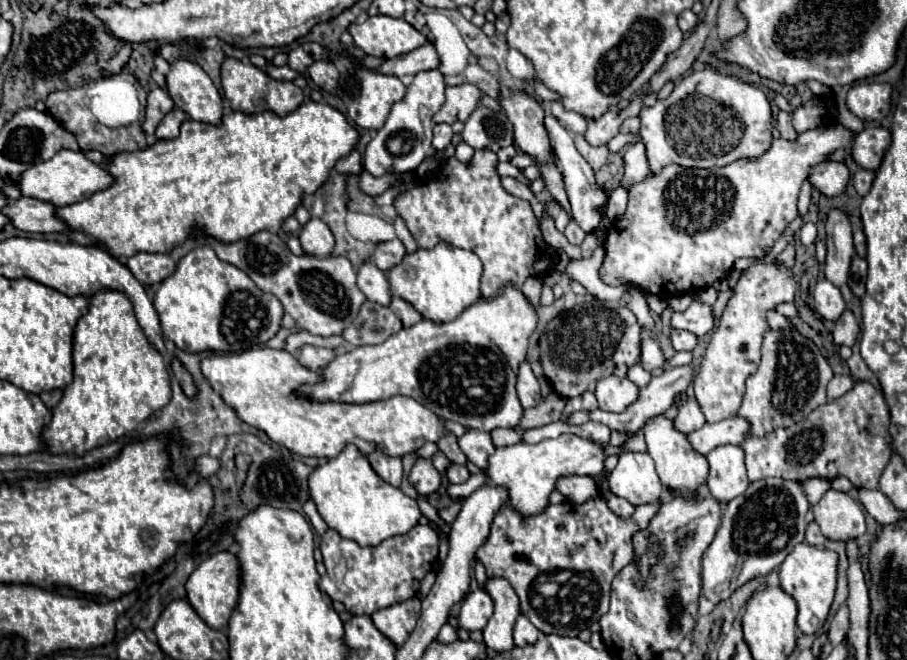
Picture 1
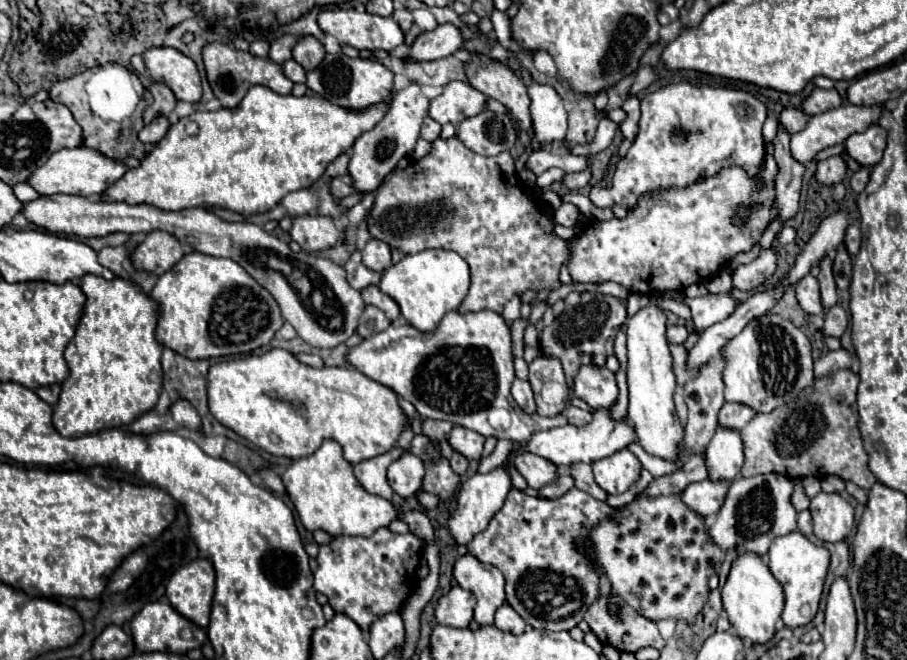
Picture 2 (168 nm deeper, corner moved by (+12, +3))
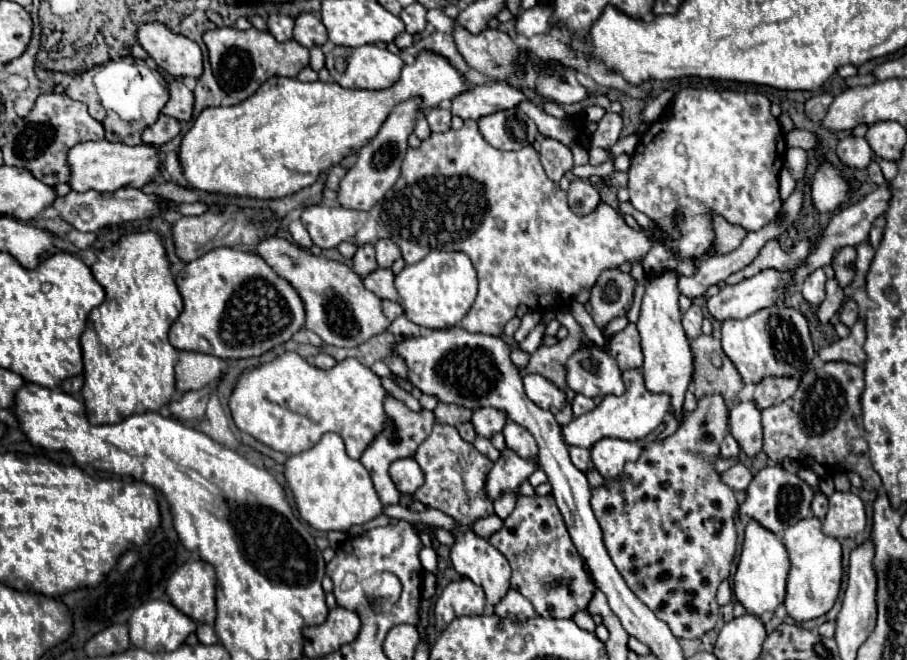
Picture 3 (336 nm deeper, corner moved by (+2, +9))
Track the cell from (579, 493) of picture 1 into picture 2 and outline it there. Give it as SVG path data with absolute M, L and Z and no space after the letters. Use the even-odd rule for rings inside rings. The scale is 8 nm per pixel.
M529 452L517 454L513 462L515 462L517 470L523 474L523 478L527 480L527 484L535 490L559 480L557 466L553 462L541 458L541 456L535 456L535 454L529 454Z

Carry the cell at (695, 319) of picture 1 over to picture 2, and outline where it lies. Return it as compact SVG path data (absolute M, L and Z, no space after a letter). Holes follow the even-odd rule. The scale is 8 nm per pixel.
M681 292L679 300L691 308L697 332L725 320L735 312L735 300L731 298L731 294L707 294L703 298L689 298Z

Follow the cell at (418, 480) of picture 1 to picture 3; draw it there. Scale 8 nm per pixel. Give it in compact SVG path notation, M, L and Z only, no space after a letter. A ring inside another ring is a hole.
M413 458L395 460L389 468L389 476L401 494L413 494L423 484L423 472Z

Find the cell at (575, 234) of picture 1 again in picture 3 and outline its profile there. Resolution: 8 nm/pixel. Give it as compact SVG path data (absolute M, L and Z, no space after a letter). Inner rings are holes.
M575 178L571 182L567 194L569 194L569 206L577 214L591 214L595 206L601 202L597 188L581 178Z

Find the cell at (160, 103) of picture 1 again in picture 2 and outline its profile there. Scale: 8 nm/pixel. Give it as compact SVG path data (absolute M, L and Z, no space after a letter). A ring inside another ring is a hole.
M153 82L147 90L149 90L151 96L153 96L153 104L147 106L145 112L143 112L143 122L145 122L145 124L149 124L149 122L151 122L155 116L159 116L159 114L169 116L169 112L171 112L171 110L175 108L175 104L177 104L173 92L171 92L165 84Z

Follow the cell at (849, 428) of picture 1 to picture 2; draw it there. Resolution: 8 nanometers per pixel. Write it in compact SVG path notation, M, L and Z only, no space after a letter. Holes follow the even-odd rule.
M839 370L827 378L817 378L815 386L805 388L797 396L799 400L771 414L757 414L739 432L745 452L741 474L747 478L769 472L789 474L789 478L823 478L835 474L869 490L877 478L867 466L869 456L865 454L861 432L857 430L857 386L859 376L853 370Z

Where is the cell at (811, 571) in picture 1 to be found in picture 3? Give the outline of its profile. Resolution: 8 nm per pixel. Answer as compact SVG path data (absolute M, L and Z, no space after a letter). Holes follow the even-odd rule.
M811 516L787 528L783 532L783 544L791 558L791 570L789 570L787 590L785 590L785 600L783 600L787 614L795 622L813 620L813 618L827 614L839 596L841 578L843 578L839 540L825 536L821 530L821 520Z

